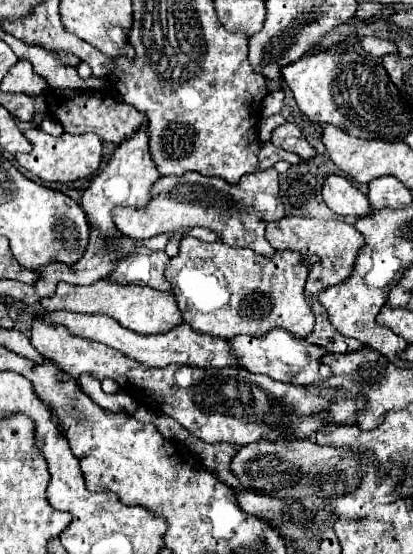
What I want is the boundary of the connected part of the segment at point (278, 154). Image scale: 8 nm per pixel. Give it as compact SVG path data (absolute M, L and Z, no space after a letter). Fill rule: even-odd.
M265 142L259 150L259 172L271 168L279 160L285 160L289 164L297 164L301 158L293 152L285 152L283 148L277 148L273 142Z

